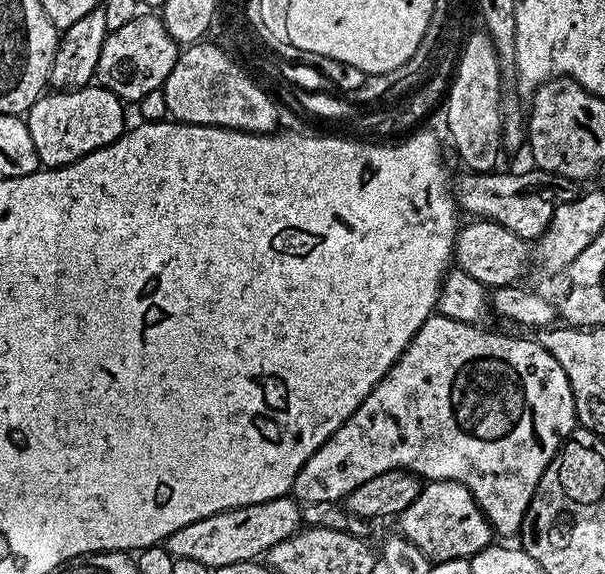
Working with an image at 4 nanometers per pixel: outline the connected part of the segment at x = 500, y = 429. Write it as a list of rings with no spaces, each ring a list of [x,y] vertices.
[[[437,312],[426,318],[422,327],[415,332],[408,348],[396,360],[393,368],[380,380],[380,384],[376,384],[376,388],[372,388],[372,392],[368,392],[368,396],[362,401],[360,408],[356,408],[356,412],[352,412],[352,416],[348,416],[345,424],[336,428],[333,436],[324,444],[320,444],[320,448],[316,448],[316,452],[312,452],[312,456],[308,456],[306,463],[298,469],[298,475],[294,477],[292,487],[293,497],[302,504],[305,502],[341,503],[353,490],[360,488],[360,484],[372,480],[372,476],[380,476],[384,472],[393,470],[409,470],[411,474],[419,475],[432,482],[464,484],[468,488],[468,492],[472,492],[476,504],[486,515],[491,531],[497,537],[499,534],[502,537],[499,539],[502,540],[510,540],[513,534],[515,537],[521,531],[522,521],[528,512],[532,496],[540,484],[540,476],[544,476],[548,464],[558,455],[558,449],[568,435],[576,429],[574,397],[572,388],[568,384],[568,376],[564,376],[564,368],[560,368],[560,364],[556,364],[556,360],[552,360],[552,356],[543,348],[541,341],[534,339],[533,342],[530,338],[509,338],[506,334],[493,334],[490,330],[481,330],[482,328],[478,324],[446,318]]]

